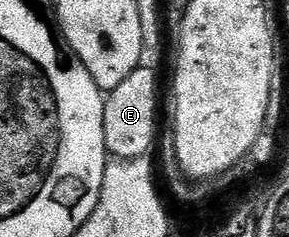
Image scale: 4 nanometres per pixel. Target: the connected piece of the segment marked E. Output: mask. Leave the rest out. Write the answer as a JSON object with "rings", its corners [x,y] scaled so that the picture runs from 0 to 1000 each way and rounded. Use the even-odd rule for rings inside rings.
{"rings":[[[484,283],[415,350],[415,367],[363,397],[360,451],[360,603],[370,650],[415,679],[467,679],[474,662],[505,662],[533,612],[533,574],[547,561],[547,325],[509,283]]]}

